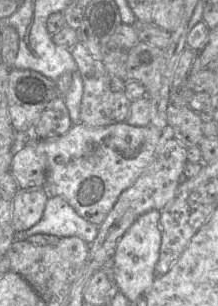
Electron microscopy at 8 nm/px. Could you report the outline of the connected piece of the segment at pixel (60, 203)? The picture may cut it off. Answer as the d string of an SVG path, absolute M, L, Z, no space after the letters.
M50 195L42 218L24 232L16 233L16 239L26 239L34 234L50 234L60 238L76 236L91 244L97 237L99 225L82 216L61 196Z

